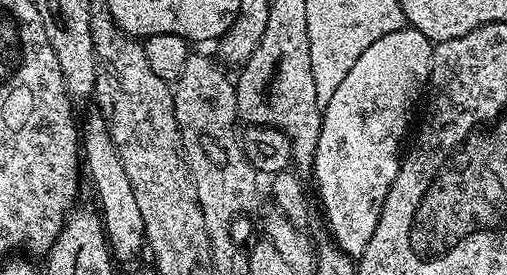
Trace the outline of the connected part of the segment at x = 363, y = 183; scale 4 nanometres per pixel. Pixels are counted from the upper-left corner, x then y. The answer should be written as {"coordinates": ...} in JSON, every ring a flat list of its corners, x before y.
{"coordinates":[[417,29,390,31,390,35,374,39,354,59,354,67,346,71,346,79,338,83,336,106,331,112,333,127,344,128,344,177,336,169,322,173,316,179,316,189,320,192,324,217,332,228,331,236,339,249,353,259,359,258,366,243,370,243,386,195,400,170,400,140,407,135,412,121,408,109,415,107,420,92,422,97,429,84,433,48,434,42]]}

